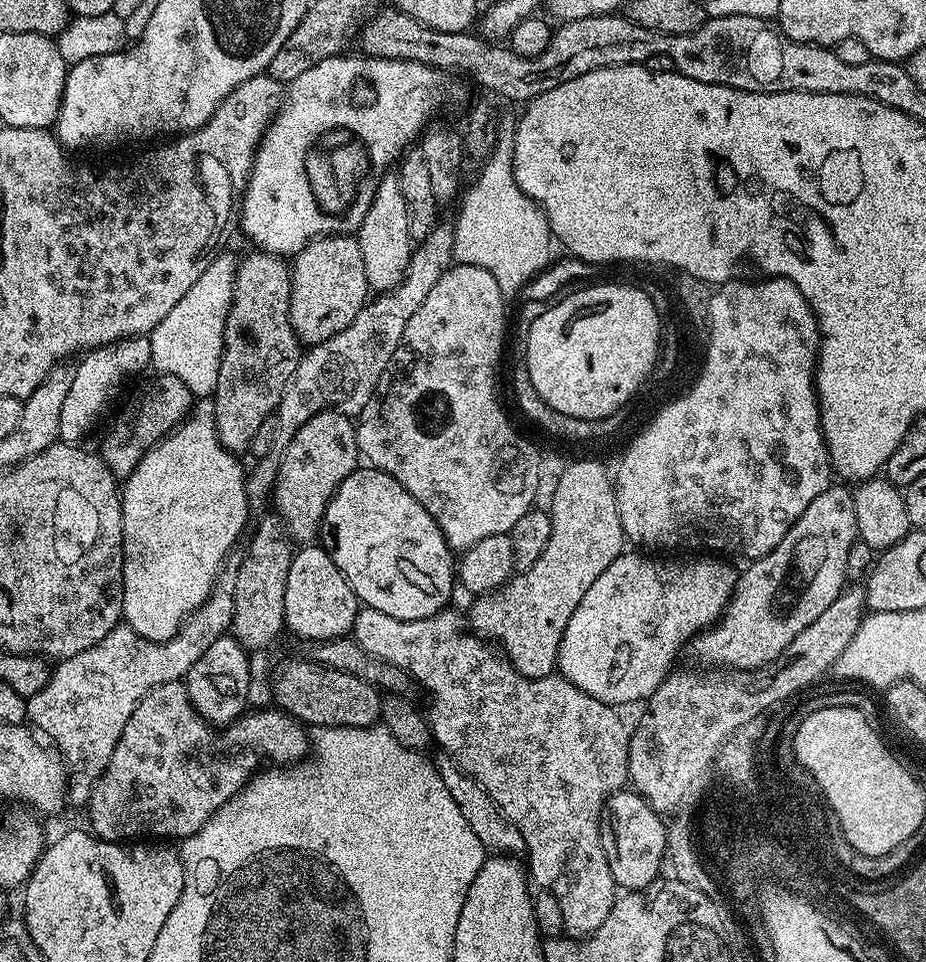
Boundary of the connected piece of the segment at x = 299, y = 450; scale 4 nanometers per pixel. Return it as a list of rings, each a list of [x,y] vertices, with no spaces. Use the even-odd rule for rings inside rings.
[[[327,411],[314,414],[308,424],[301,427],[280,458],[280,473],[276,475],[276,490],[274,493],[274,508],[284,521],[289,537],[293,541],[312,542],[317,539],[320,523],[324,521],[324,511],[328,499],[332,497],[337,486],[355,472],[362,457],[356,445],[356,425],[349,417],[338,411]]]

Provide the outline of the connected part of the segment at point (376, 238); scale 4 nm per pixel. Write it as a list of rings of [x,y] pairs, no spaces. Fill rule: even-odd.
[[[386,174],[380,180],[374,194],[374,202],[370,202],[370,210],[366,210],[366,218],[358,233],[362,262],[366,266],[368,287],[373,293],[391,292],[403,282],[411,261],[414,241],[407,228],[406,200],[402,196],[399,178],[396,174]]]

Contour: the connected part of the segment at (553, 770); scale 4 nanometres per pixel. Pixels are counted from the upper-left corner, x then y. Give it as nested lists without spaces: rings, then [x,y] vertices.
[[[361,607],[360,613],[356,616],[356,626],[354,629],[354,639],[360,644],[362,650],[366,650],[370,655],[386,663],[400,667],[408,672],[413,681],[421,680],[424,688],[428,691],[428,708],[426,715],[428,725],[432,728],[432,739],[437,745],[441,744],[443,751],[456,761],[456,765],[463,772],[468,773],[472,779],[477,780],[481,788],[490,794],[490,798],[500,807],[500,813],[508,819],[514,826],[518,826],[518,834],[522,834],[524,839],[524,852],[526,868],[530,873],[530,880],[537,889],[552,892],[557,899],[558,906],[562,910],[563,931],[572,938],[583,938],[591,934],[610,914],[610,910],[615,906],[618,899],[618,886],[610,874],[608,865],[608,854],[606,851],[606,840],[600,837],[602,832],[602,817],[606,812],[608,797],[614,792],[621,791],[629,783],[628,779],[628,737],[630,735],[629,725],[624,725],[620,721],[620,716],[615,707],[611,704],[604,704],[598,698],[578,690],[569,681],[559,674],[543,676],[542,678],[526,678],[521,672],[517,672],[507,659],[489,641],[467,631],[460,632],[466,628],[466,620],[453,610],[445,610],[427,616],[421,620],[399,620],[390,618],[390,614],[382,614],[382,610]]]

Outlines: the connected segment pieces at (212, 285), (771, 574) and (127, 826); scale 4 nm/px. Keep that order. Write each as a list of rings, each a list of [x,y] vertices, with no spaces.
[[[217,254],[202,270],[202,278],[186,290],[186,295],[158,322],[150,334],[151,367],[159,375],[182,378],[193,397],[208,398],[218,386],[220,359],[224,353],[224,323],[232,305],[232,291],[236,281],[237,257]]]
[[[829,486],[825,492],[818,494],[818,498],[814,498],[814,502],[810,502],[810,506],[806,506],[802,515],[792,523],[782,542],[778,542],[770,554],[751,561],[745,567],[748,569],[739,573],[724,615],[691,641],[690,652],[692,648],[693,654],[704,663],[701,665],[716,670],[760,670],[771,665],[777,658],[783,657],[786,646],[790,646],[790,642],[794,642],[794,638],[798,638],[798,634],[802,634],[802,630],[806,630],[806,626],[810,626],[810,622],[814,622],[814,618],[818,618],[818,614],[822,614],[822,610],[826,610],[826,606],[830,606],[830,602],[844,591],[846,554],[850,554],[850,546],[858,537],[852,493],[847,487],[836,487]]]
[[[181,681],[163,684],[146,694],[134,714],[130,714],[126,743],[117,748],[115,756],[108,763],[108,788],[97,786],[92,789],[92,798],[86,805],[88,820],[92,823],[91,831],[101,840],[113,842],[148,838],[144,836],[187,838],[194,835],[228,800],[237,796],[241,788],[256,775],[261,767],[260,760],[272,760],[268,762],[276,766],[292,766],[303,761],[309,755],[308,748],[310,752],[310,736],[304,733],[305,725],[295,716],[272,708],[264,708],[261,712],[249,711],[217,731],[196,713],[188,697],[188,689]]]

